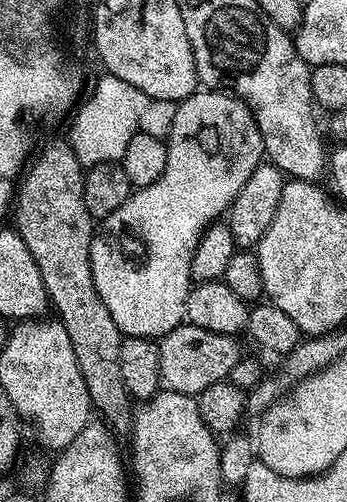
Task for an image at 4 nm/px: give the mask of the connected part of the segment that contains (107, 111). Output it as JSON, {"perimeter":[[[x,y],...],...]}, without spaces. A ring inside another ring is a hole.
{"perimeter":[[[106,72],[100,75],[91,95],[74,107],[75,119],[71,122],[69,145],[85,168],[106,162],[122,163],[129,140],[133,140],[133,136],[140,133],[141,116],[144,115],[149,101],[141,88],[133,88],[133,84]]]}

